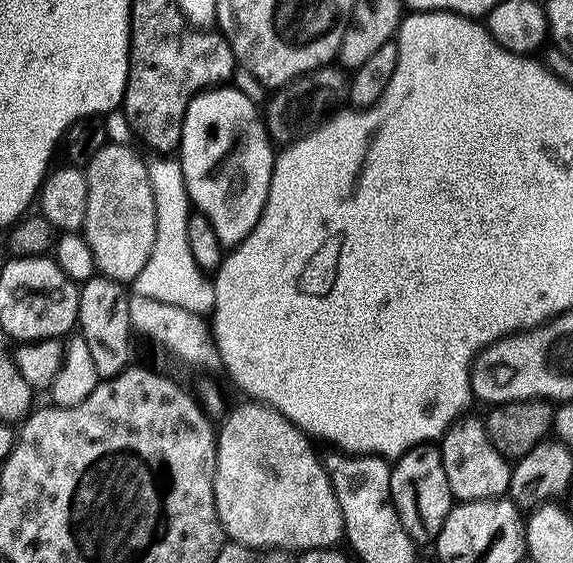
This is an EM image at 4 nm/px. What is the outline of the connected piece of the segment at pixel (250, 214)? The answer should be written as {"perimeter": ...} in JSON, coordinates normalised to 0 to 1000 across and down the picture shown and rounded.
{"perimeter":[[[375,155],[342,167],[328,183],[318,252],[311,256],[307,279],[318,290],[318,309],[333,366],[354,378],[363,396],[370,396],[370,410],[377,410],[387,437],[417,435],[436,416],[440,403],[447,403],[468,353],[480,277],[482,265],[464,233],[459,202],[447,181],[433,176],[433,169],[407,155]]]}

